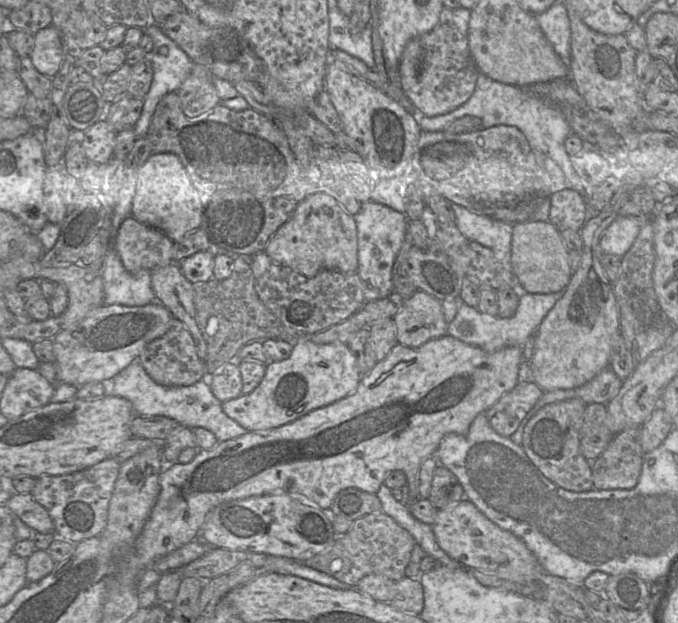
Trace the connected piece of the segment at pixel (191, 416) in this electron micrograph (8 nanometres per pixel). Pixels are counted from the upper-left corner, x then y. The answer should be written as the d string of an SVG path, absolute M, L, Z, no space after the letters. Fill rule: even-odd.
M137 358L117 374L107 386L107 393L129 400L136 415L165 416L191 429L205 428L216 436L218 442L237 438L248 432L223 412L222 402L213 395L209 386L209 377L206 376L190 386L163 386L147 374L140 359Z

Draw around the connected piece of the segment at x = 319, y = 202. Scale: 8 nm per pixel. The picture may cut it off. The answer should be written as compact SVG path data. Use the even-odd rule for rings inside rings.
M324 193L313 194L299 203L263 252L273 262L306 277L314 277L322 270L357 273L358 237L354 216L349 215L333 197Z

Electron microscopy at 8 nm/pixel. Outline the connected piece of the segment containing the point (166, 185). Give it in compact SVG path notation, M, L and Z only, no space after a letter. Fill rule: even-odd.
M152 153L137 169L131 217L163 232L173 243L183 240L201 225L201 201L179 158L172 153Z

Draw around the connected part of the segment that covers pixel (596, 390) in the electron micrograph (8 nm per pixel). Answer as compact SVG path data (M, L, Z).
M606 367L594 378L580 387L544 391L542 397L536 402L526 416L530 416L535 411L548 404L573 398L581 399L587 405L592 403L607 404L617 395L622 383L623 381L614 371L610 367Z

